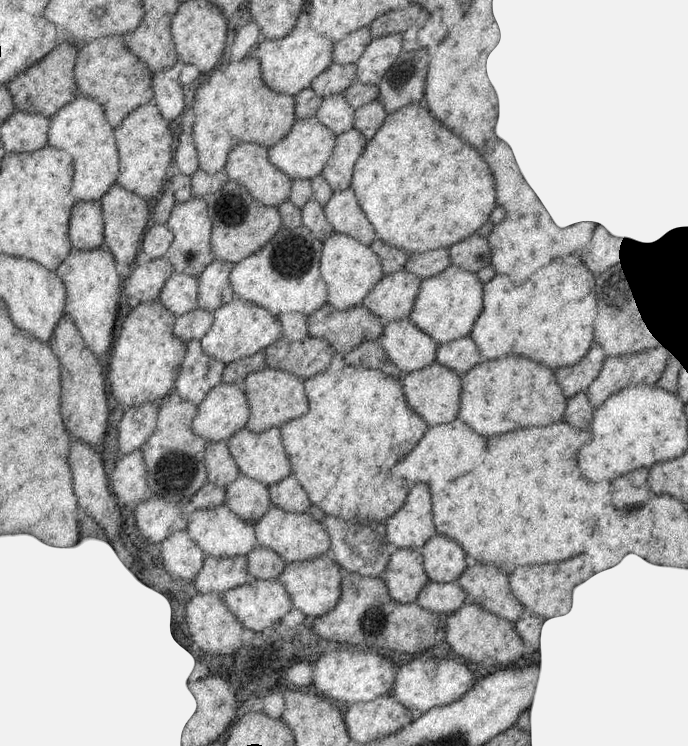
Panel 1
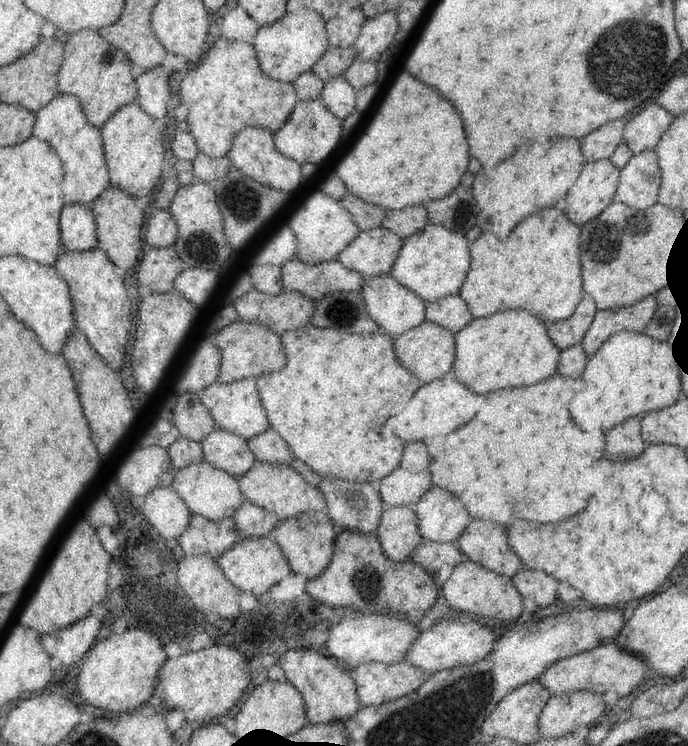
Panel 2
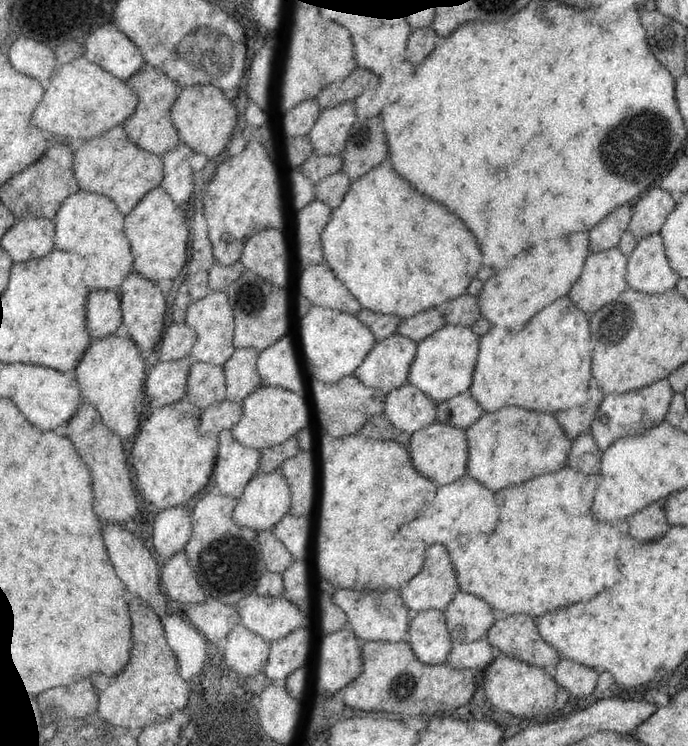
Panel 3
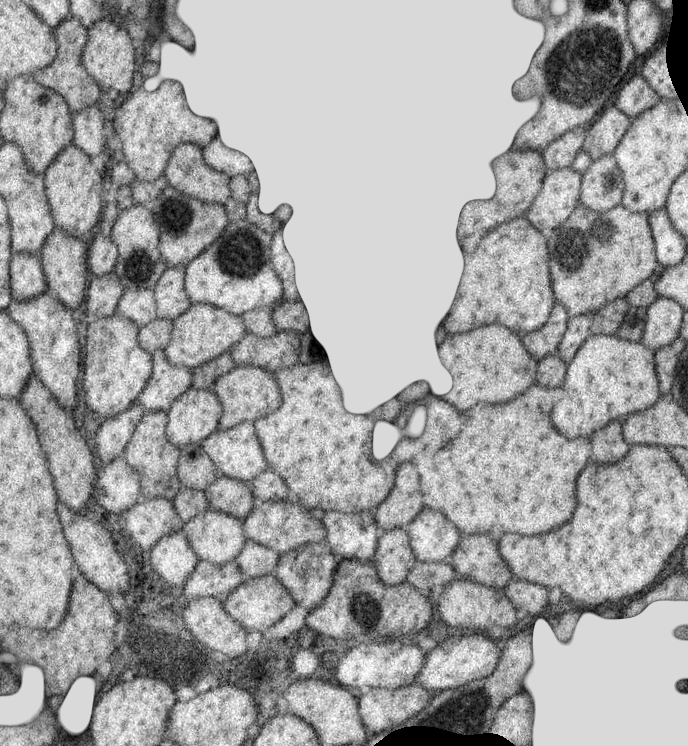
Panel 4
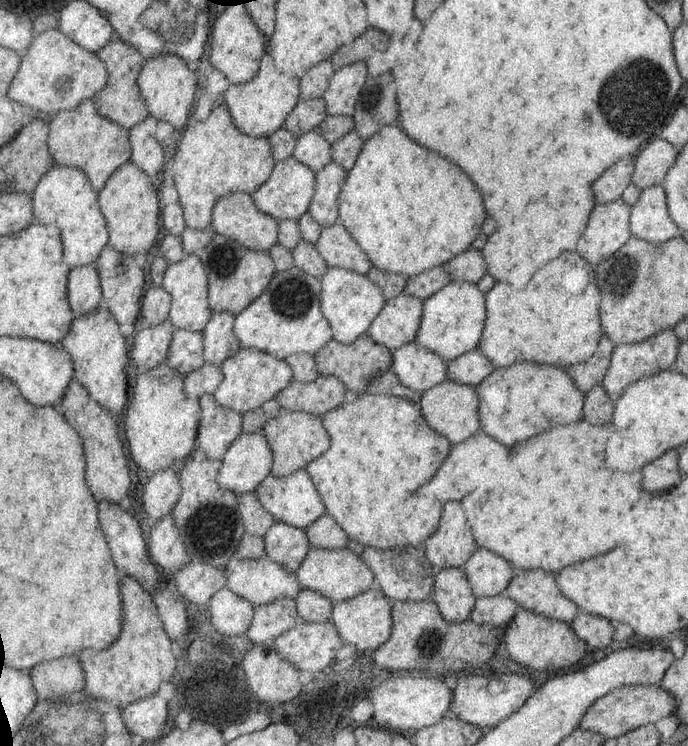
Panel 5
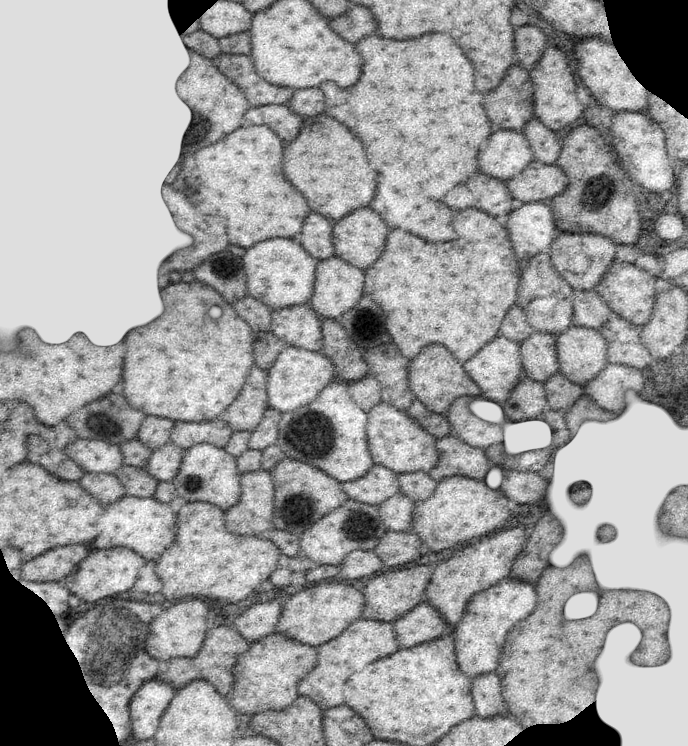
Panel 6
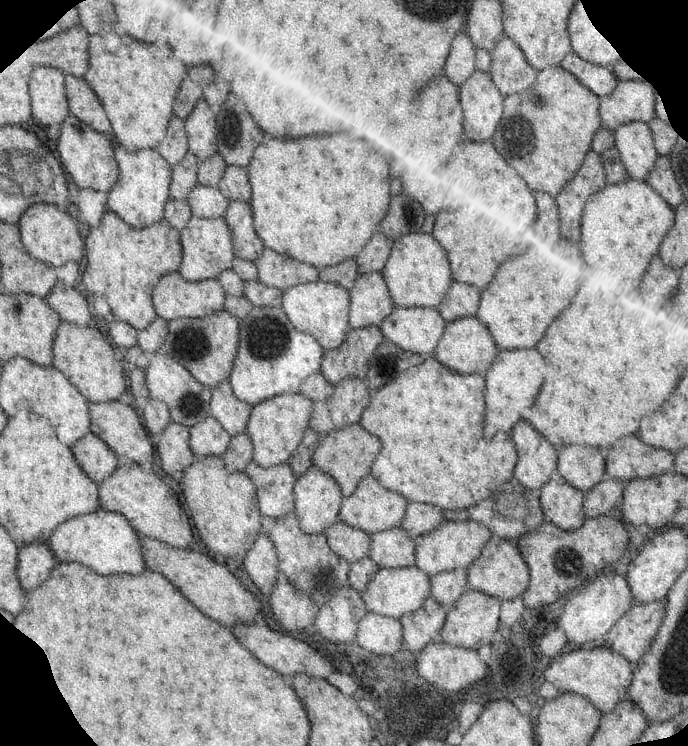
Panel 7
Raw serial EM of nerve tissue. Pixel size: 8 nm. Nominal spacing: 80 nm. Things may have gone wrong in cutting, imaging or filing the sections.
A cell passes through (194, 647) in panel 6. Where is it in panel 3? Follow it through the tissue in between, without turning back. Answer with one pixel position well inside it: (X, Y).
(205, 119)

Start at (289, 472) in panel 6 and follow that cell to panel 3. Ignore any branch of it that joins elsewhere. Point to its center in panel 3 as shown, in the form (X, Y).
(264, 314)

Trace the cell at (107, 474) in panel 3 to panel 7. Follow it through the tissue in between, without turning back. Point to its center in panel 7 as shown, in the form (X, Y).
(212, 587)

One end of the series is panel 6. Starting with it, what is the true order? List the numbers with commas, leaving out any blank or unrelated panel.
6, 4, 2, 7, 1, 5, 3

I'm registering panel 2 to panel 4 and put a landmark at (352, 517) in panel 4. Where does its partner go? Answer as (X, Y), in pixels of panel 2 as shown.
(357, 486)

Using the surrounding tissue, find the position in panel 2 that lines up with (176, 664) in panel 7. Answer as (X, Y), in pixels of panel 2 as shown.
(28, 443)

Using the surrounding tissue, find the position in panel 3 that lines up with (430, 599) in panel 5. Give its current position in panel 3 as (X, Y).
(407, 638)

